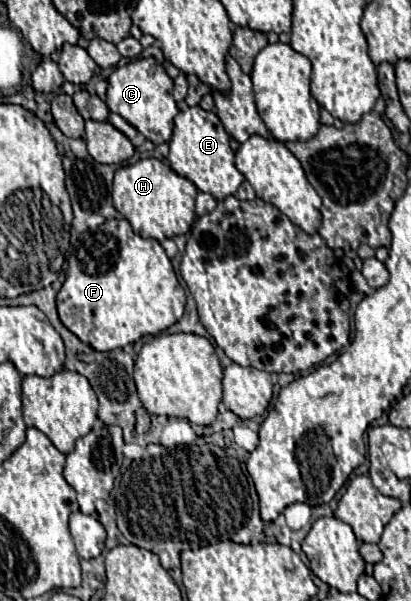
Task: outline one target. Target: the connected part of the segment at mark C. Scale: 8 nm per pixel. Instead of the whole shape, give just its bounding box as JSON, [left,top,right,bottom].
[105,57,179,143]

